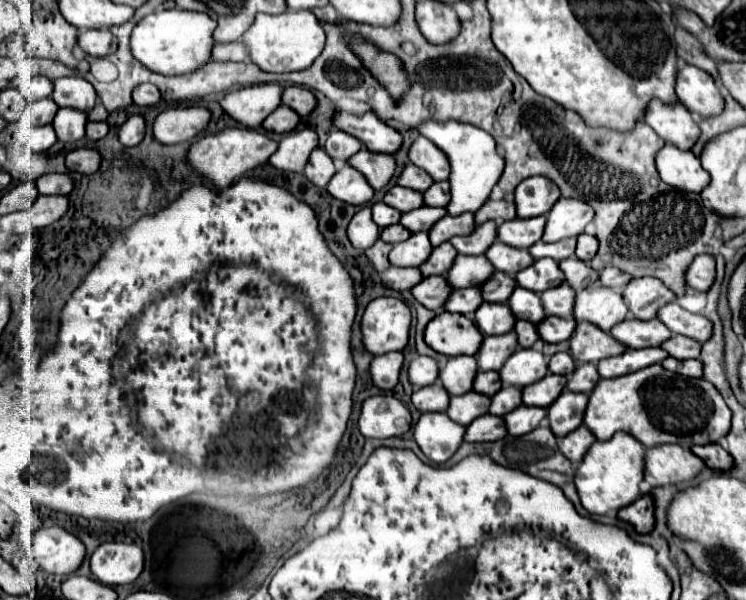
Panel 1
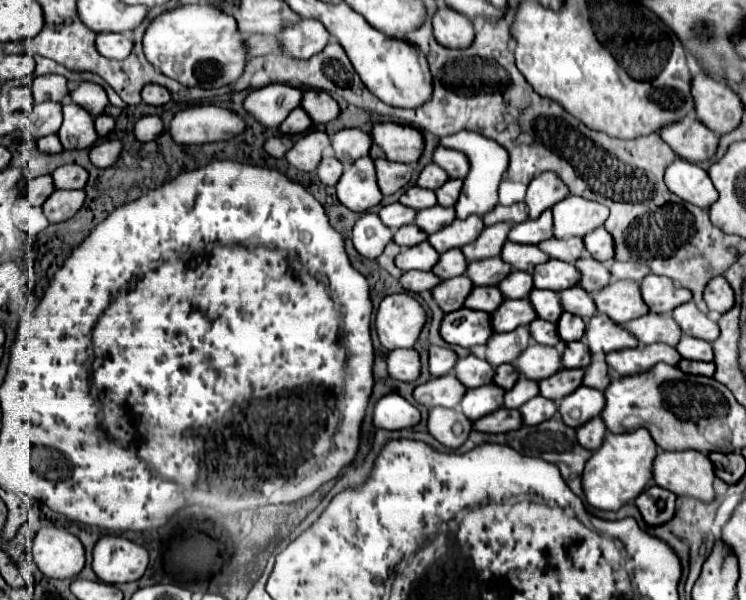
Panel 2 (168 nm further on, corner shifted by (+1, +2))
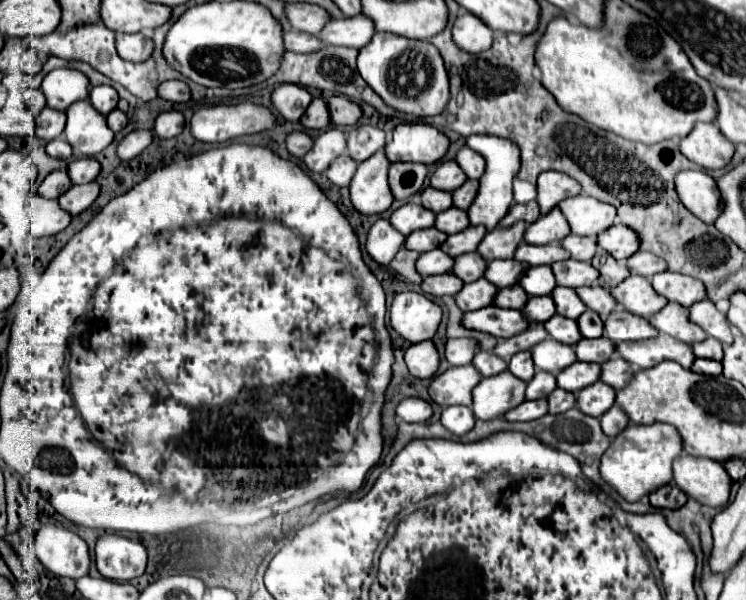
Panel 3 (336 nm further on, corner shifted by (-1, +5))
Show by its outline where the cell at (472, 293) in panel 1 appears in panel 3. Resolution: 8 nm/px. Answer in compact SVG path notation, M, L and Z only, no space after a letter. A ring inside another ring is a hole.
M512 285L496 291L494 305L502 309L520 309L520 305L524 305L526 299L528 295L524 295L524 289L520 289L520 285Z

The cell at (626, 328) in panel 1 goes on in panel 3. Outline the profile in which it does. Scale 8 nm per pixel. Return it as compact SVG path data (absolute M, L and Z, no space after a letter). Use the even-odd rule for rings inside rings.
M666 303L648 321L658 333L670 335L688 345L702 341L706 337L706 333L698 325L692 325L692 321L688 321L688 309L676 303Z

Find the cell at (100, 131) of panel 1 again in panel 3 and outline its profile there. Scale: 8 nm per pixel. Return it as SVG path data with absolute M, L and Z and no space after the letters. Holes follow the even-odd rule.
M114 109L114 111L110 111L110 113L106 115L106 121L108 121L108 127L116 133L116 131L120 131L120 129L126 127L128 117L126 117L120 109Z

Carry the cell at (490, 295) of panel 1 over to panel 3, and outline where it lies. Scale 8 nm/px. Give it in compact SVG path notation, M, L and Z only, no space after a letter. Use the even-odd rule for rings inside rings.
M548 265L530 267L520 279L520 287L528 295L548 295L556 287L556 279L552 277L552 269Z

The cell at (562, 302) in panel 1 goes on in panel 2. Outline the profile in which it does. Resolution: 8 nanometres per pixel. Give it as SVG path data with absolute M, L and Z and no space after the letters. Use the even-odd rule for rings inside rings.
M572 286L572 288L562 290L560 292L560 302L562 302L566 312L582 316L584 320L590 320L590 316L596 314L592 296L584 288L580 288L580 286Z

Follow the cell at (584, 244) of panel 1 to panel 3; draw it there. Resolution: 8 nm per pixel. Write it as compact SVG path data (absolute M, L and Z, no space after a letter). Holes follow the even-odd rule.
M612 225L598 235L598 245L620 261L628 259L638 249L640 241L636 239L636 233L632 233L632 229L624 225Z

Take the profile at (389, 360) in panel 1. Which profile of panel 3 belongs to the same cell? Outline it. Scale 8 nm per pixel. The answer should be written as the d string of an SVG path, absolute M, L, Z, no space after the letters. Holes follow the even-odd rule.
M432 341L410 345L404 353L404 361L410 375L418 379L430 379L438 371L438 351Z

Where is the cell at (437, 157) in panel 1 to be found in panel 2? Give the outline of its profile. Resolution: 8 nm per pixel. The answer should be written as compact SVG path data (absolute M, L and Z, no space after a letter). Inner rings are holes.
M444 146L436 148L434 162L438 166L442 166L450 174L450 178L462 178L462 176L466 176L466 172L470 172L470 162L466 160L464 152L450 150L450 148L444 148Z

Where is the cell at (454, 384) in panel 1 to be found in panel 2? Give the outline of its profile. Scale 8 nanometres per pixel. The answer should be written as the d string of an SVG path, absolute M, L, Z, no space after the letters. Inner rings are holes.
M470 354L470 356L460 358L460 360L456 362L454 374L458 376L458 380L460 380L466 388L476 388L476 386L484 386L484 384L490 384L490 382L492 382L492 378L494 378L494 368L492 368L486 360Z

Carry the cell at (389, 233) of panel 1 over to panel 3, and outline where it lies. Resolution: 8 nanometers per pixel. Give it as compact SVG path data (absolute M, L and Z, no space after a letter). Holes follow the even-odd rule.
M428 227L428 229L418 229L414 233L410 233L404 241L404 247L406 249L414 249L418 253L424 253L428 249L436 249L442 241L444 241L444 233L434 229L434 227Z

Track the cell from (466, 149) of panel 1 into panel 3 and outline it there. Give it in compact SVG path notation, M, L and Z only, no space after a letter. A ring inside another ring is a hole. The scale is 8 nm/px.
M470 135L466 137L466 145L486 159L486 171L480 177L478 193L466 213L472 225L484 225L486 229L492 229L498 225L498 221L504 217L504 213L510 209L514 201L512 199L512 179L516 177L516 169L520 169L520 151L516 149L512 141L494 137L494 135Z

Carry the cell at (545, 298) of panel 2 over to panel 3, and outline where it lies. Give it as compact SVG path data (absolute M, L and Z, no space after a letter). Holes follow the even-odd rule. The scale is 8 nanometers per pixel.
M556 287L556 289L550 293L550 297L554 299L556 313L562 315L562 317L576 319L576 317L580 317L580 313L586 311L586 305L580 301L580 297L576 297L576 291L574 291L574 289Z

